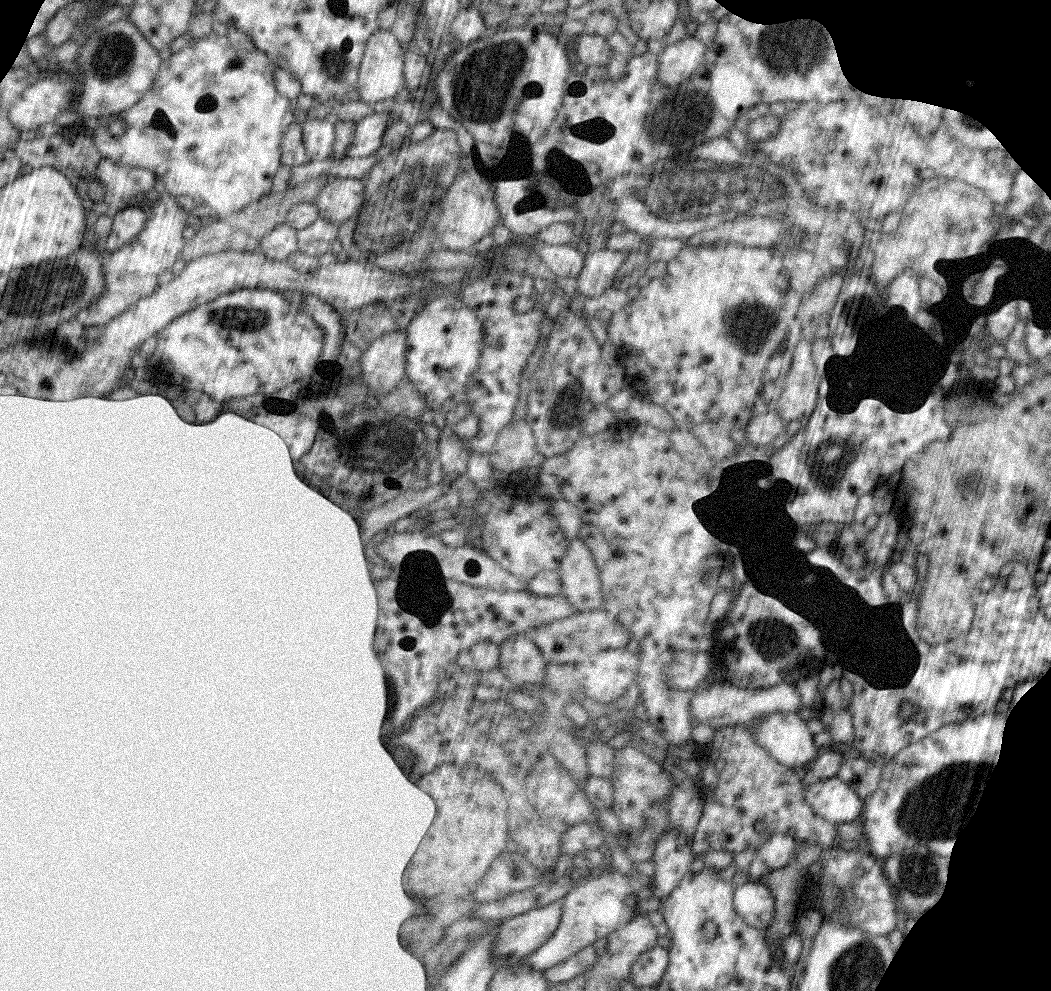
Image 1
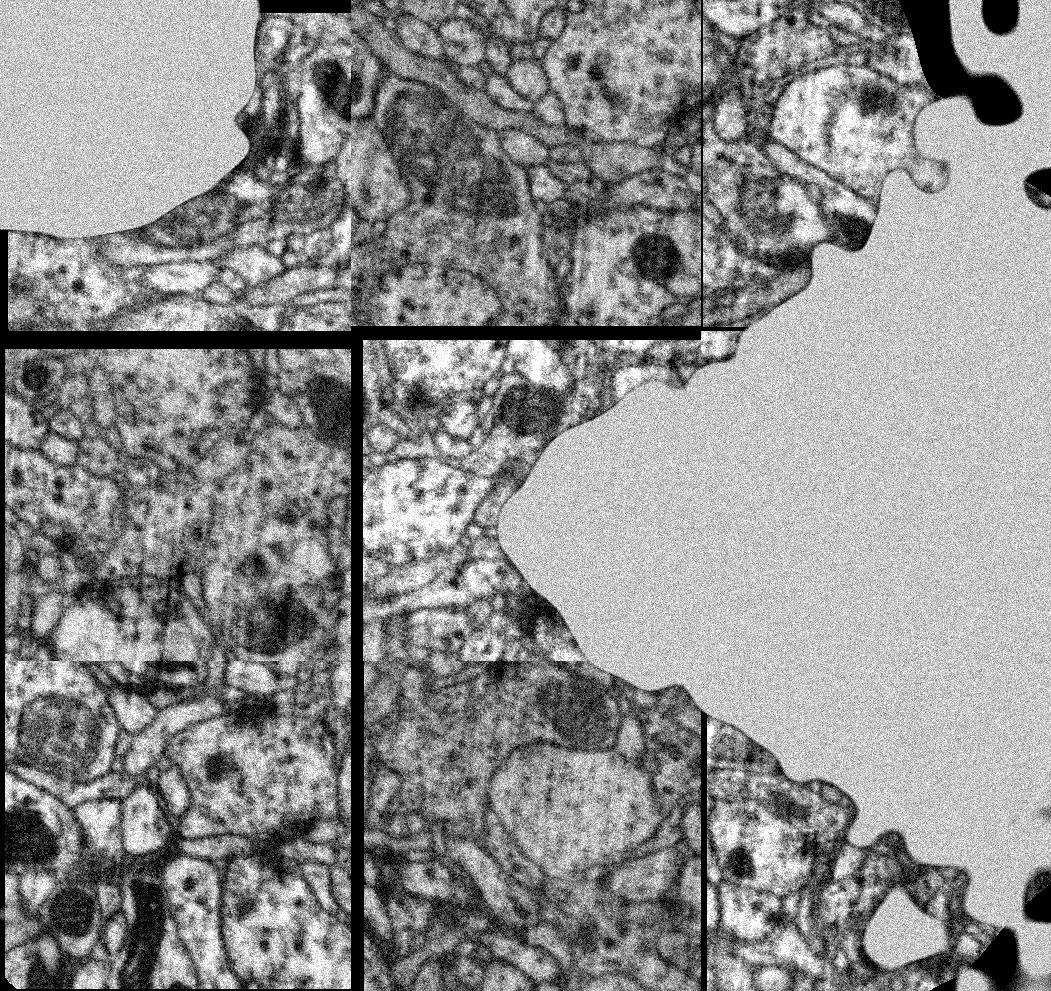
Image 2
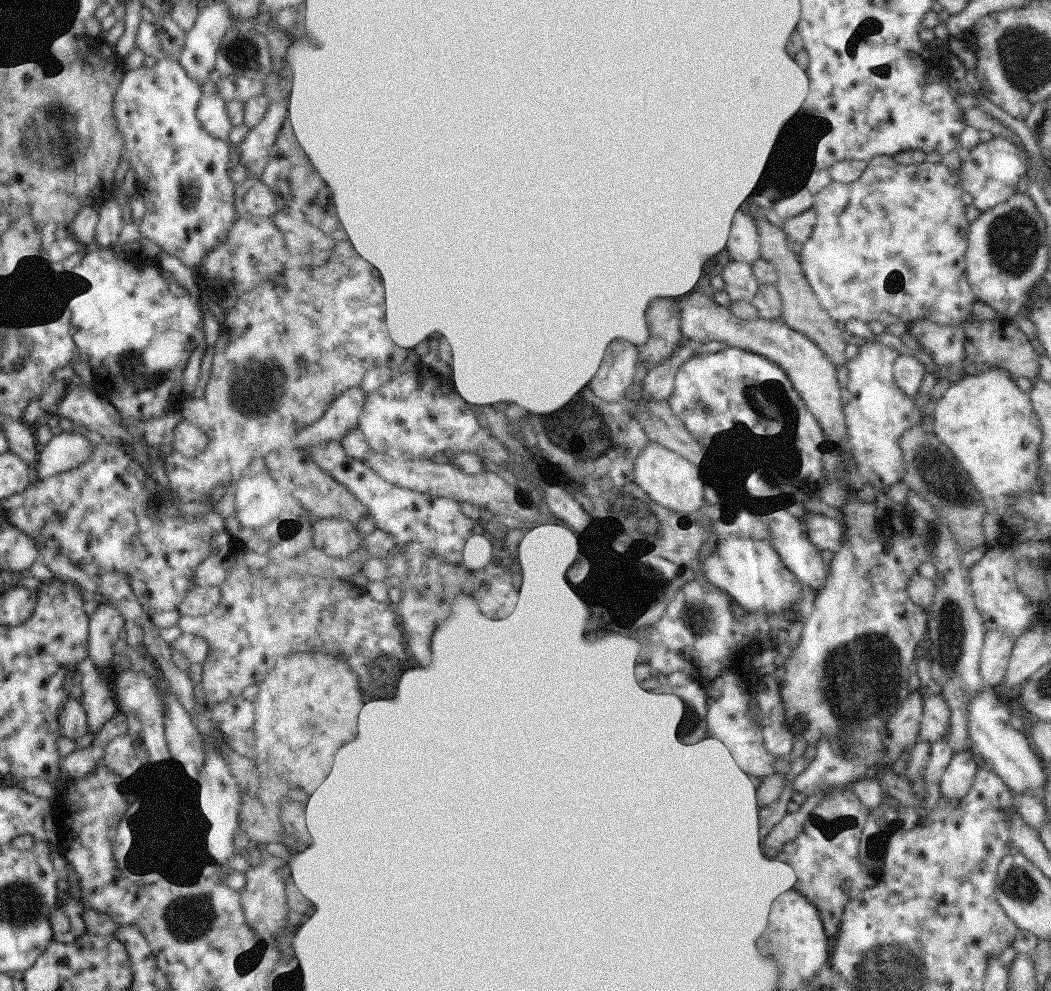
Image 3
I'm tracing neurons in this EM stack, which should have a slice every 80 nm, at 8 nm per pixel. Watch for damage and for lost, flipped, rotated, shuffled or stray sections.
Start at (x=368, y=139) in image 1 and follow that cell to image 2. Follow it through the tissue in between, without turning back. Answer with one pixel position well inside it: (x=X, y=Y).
(x=500, y=87)

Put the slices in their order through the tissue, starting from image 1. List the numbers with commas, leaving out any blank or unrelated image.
1, 3, 2

